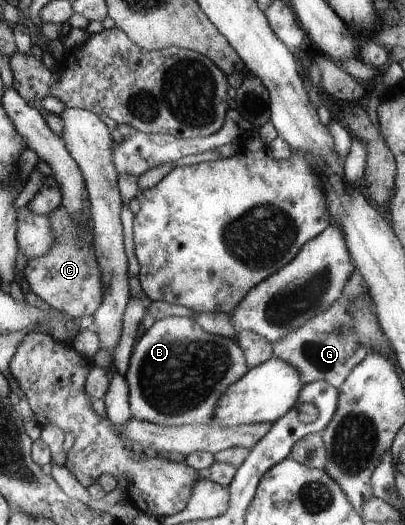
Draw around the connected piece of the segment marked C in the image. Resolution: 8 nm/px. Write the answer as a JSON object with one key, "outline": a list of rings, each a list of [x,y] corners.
{"outline":[[[57,207],[48,214],[49,222],[53,226],[53,246],[39,258],[28,260],[23,270],[25,282],[28,284],[31,292],[39,296],[45,304],[55,308],[61,313],[65,313],[72,318],[80,320],[83,316],[91,316],[97,308],[100,308],[103,302],[105,289],[103,278],[101,278],[101,267],[97,258],[95,258],[95,248],[93,248],[93,221],[87,216],[87,220],[75,222],[65,208]]]}

